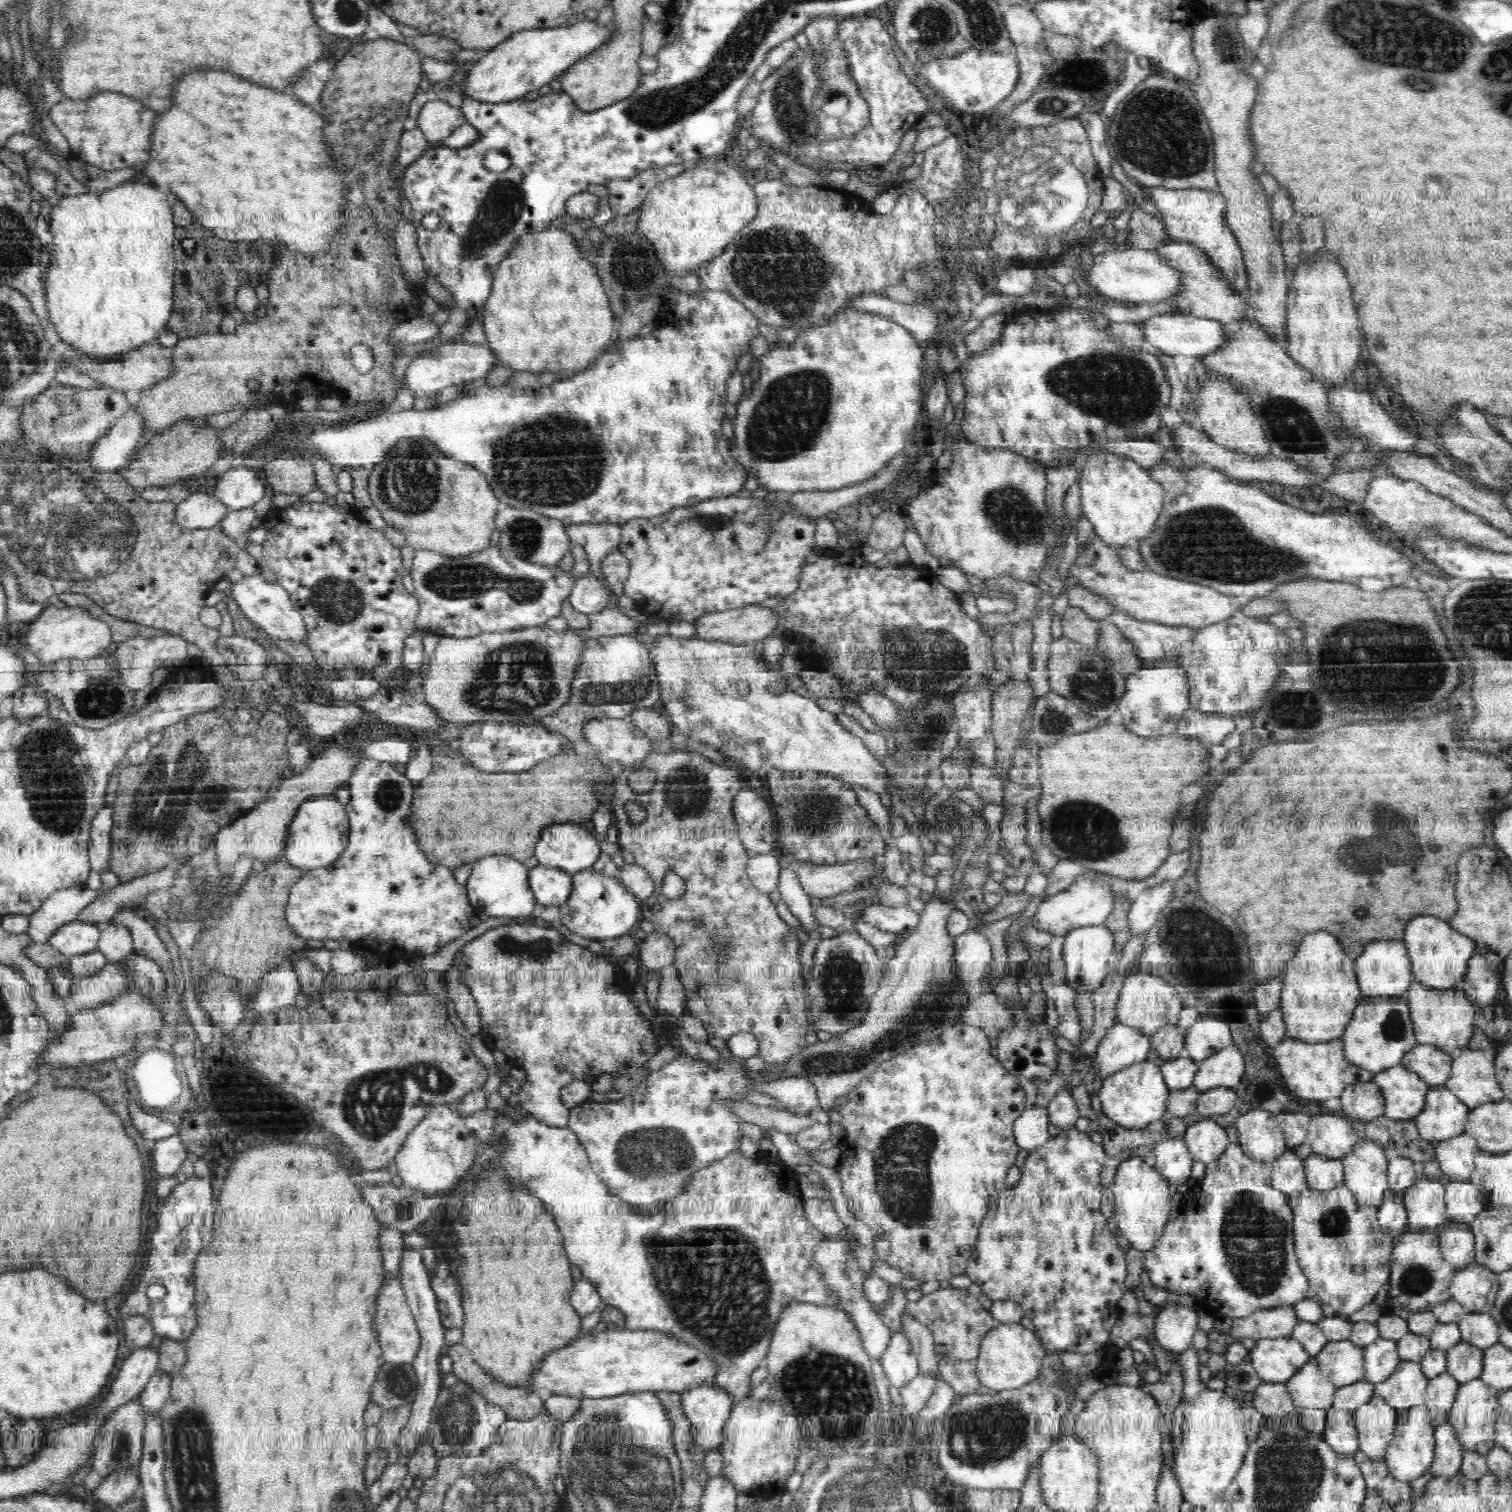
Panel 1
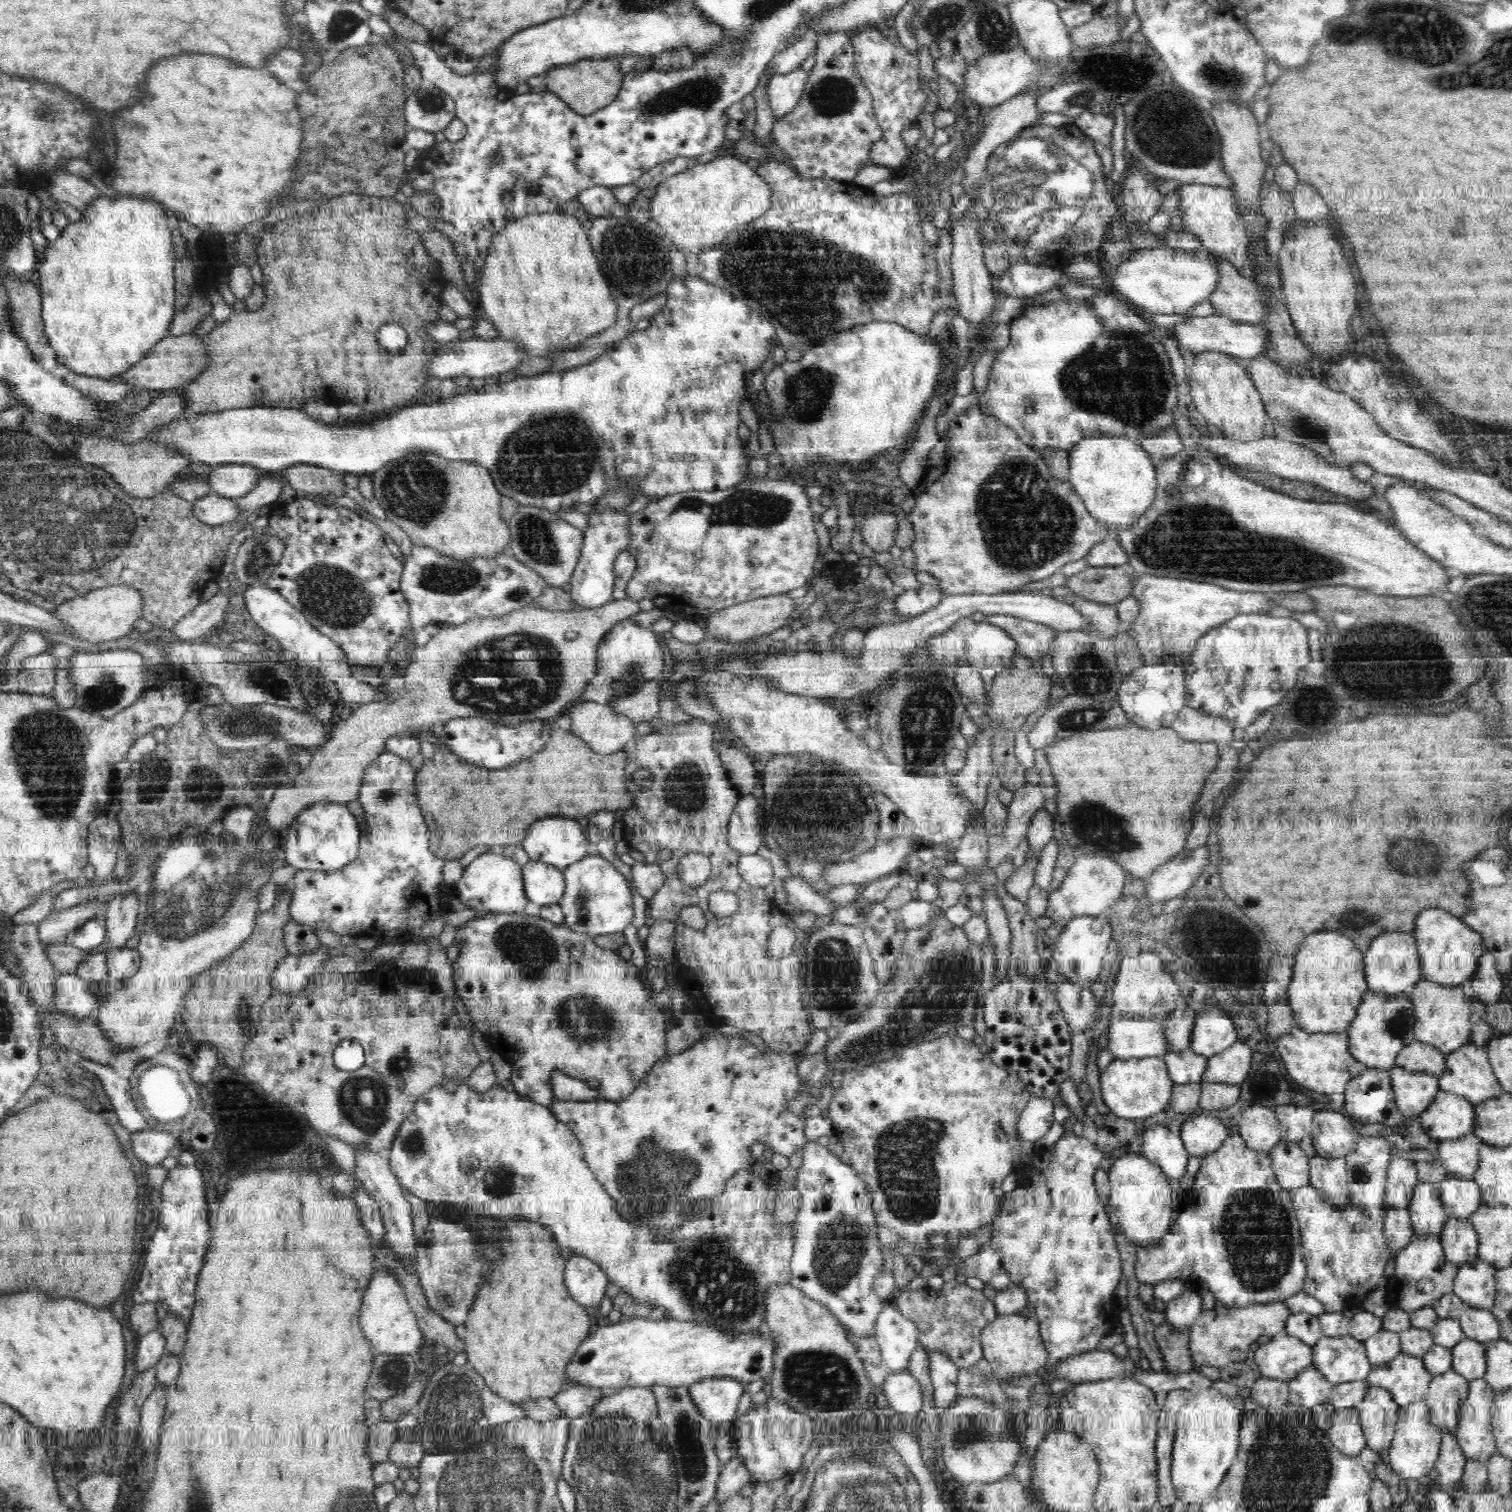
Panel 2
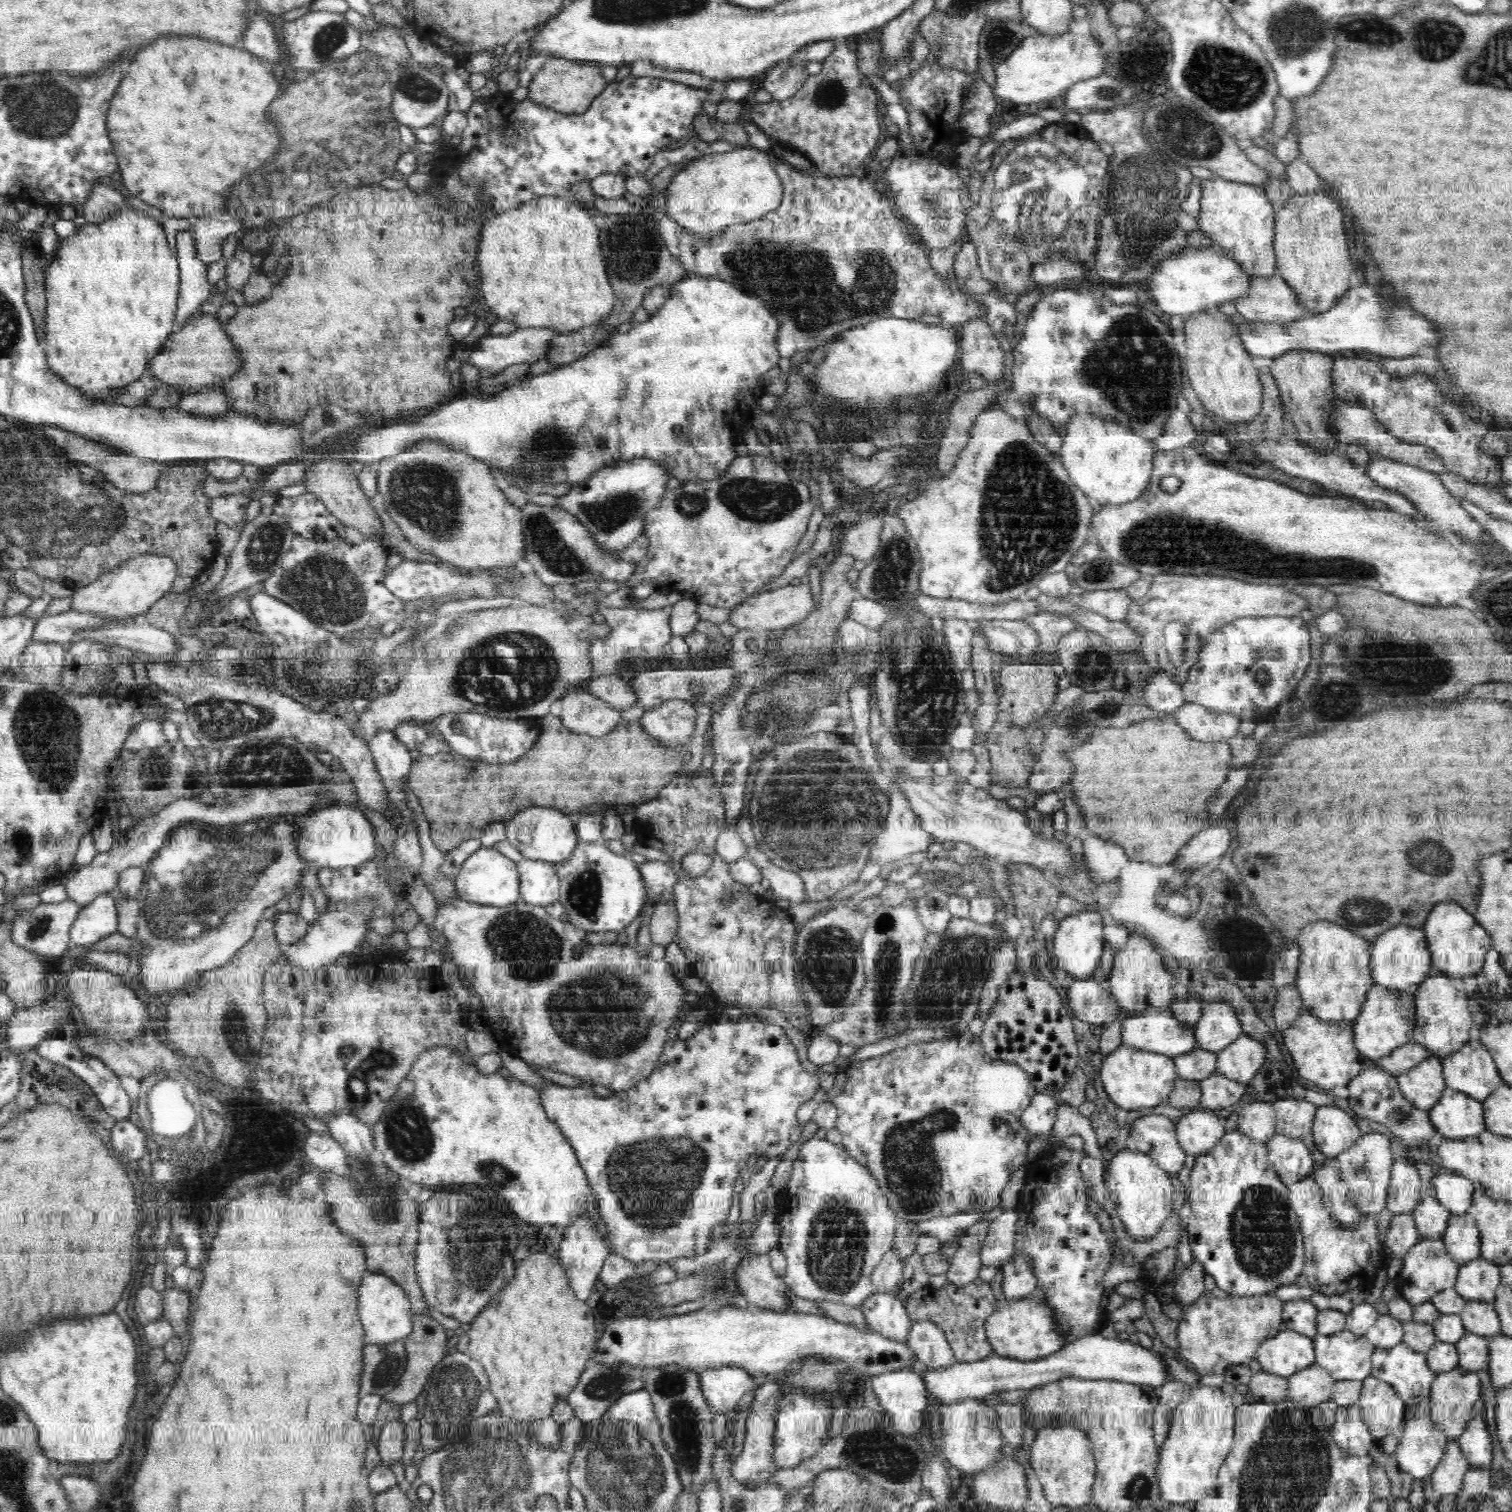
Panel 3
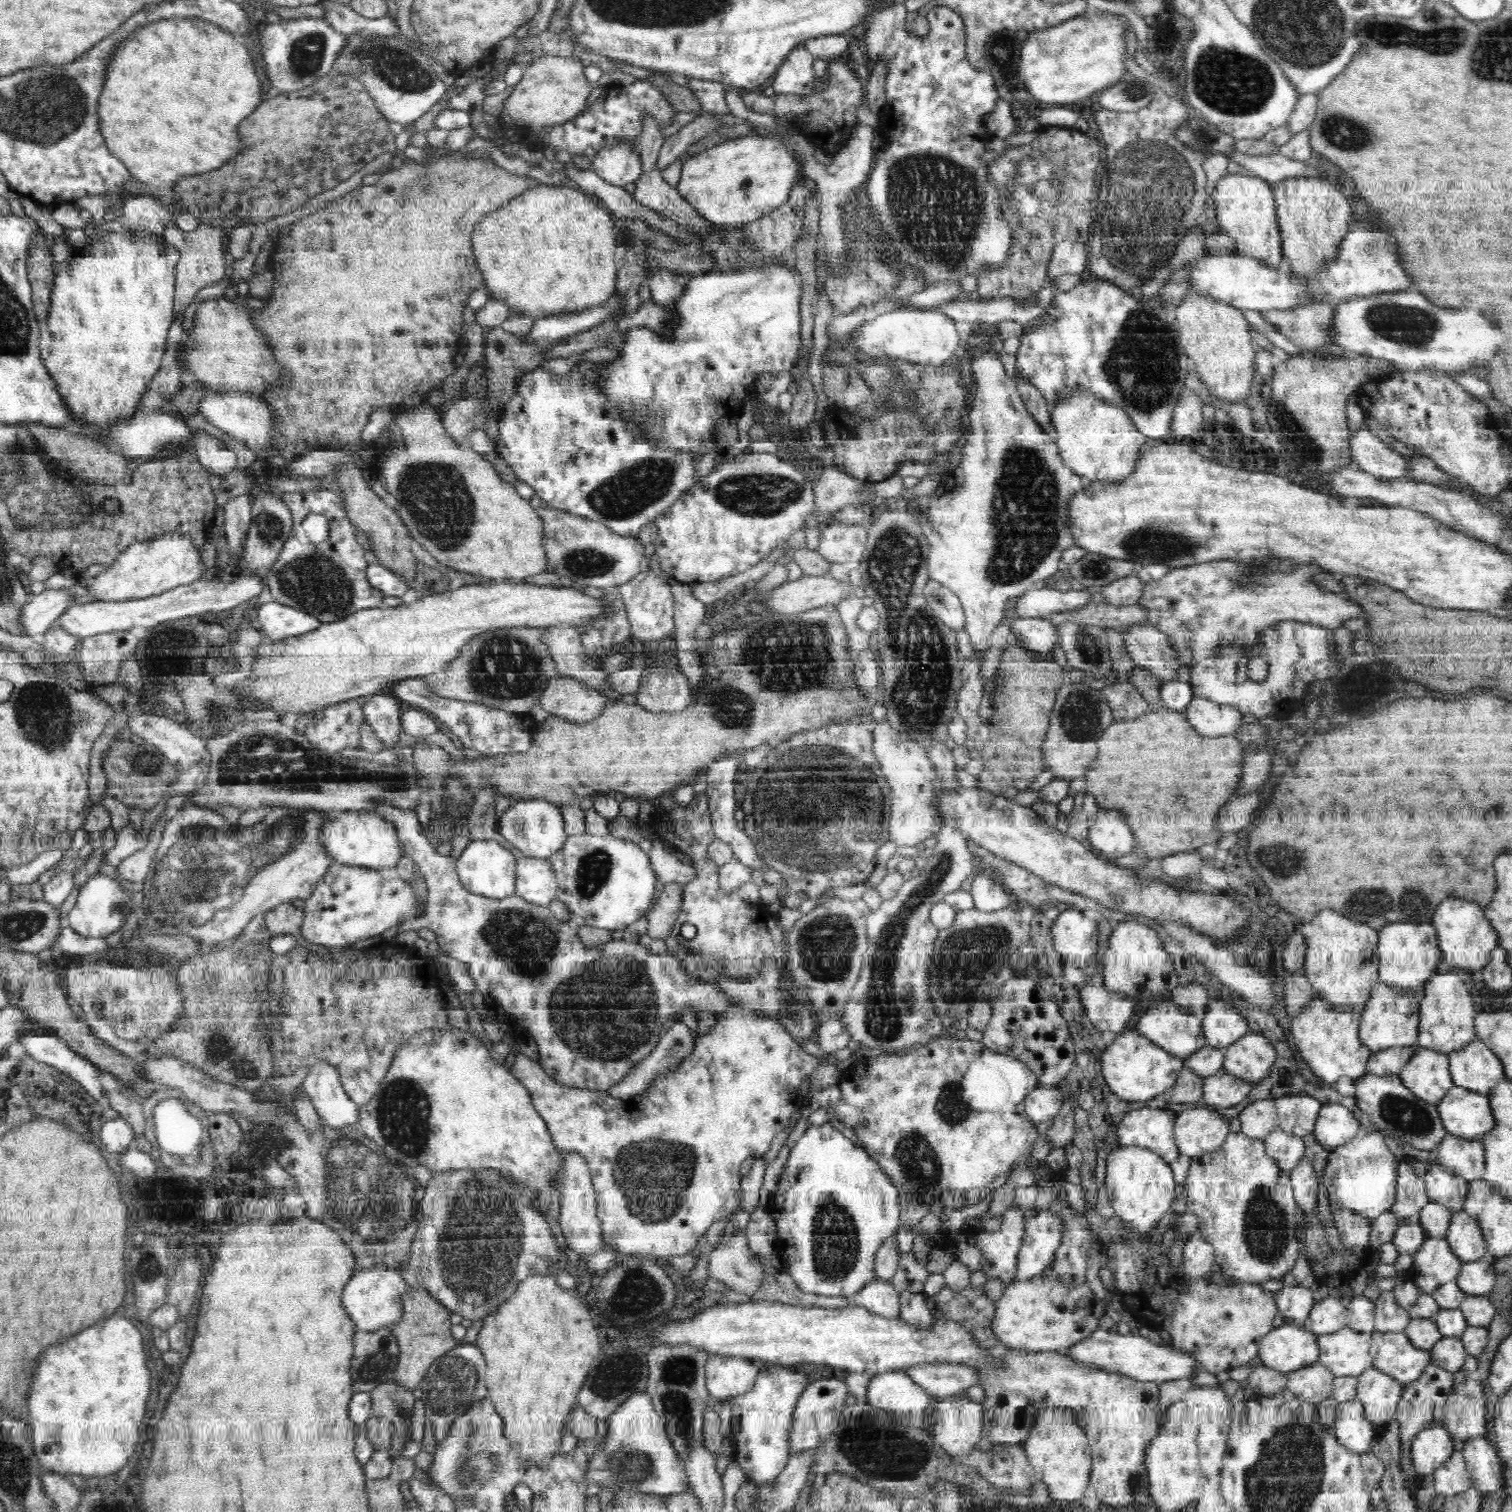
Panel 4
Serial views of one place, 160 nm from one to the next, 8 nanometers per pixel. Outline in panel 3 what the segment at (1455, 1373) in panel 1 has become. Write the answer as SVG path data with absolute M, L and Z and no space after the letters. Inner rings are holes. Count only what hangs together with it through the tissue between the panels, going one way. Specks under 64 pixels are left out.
M1466 1333L1455 1345L1459 1366L1470 1372L1486 1369L1489 1362L1489 1340L1487 1337Z

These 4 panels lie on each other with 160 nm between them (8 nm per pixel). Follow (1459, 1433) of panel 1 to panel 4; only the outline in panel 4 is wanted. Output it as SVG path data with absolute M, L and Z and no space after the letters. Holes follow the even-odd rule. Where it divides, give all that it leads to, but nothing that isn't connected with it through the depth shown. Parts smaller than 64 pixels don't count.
M1485 1437L1467 1439L1462 1451L1472 1481L1472 1488L1486 1498L1498 1490L1510 1490L1505 1484L1503 1461L1497 1447Z

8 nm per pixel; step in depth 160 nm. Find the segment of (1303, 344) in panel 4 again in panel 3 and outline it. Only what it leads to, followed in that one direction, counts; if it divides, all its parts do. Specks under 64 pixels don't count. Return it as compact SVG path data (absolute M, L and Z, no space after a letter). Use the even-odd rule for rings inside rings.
M1276 268L1272 277L1250 277L1250 293L1235 302L1236 310L1248 323L1288 325L1298 318L1308 318L1310 311L1301 306L1300 294L1285 280L1280 280Z

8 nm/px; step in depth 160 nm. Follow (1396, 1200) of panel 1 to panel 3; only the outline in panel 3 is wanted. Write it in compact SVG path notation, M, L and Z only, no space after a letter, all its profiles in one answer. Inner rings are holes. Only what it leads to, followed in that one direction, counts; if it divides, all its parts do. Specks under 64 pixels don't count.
M1394 1215L1390 1220L1390 1228L1386 1232L1385 1246L1390 1248L1390 1255L1394 1259L1403 1259L1412 1246L1422 1240L1416 1227L1413 1215Z

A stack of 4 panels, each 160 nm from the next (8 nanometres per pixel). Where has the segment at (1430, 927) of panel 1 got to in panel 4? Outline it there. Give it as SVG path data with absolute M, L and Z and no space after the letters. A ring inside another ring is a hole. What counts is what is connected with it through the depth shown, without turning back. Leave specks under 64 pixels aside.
M1446 898L1433 912L1433 927L1437 930L1438 946L1441 950L1442 960L1454 968L1468 970L1483 969L1488 964L1490 953L1499 946L1497 931L1485 917L1484 907L1476 902L1460 900L1460 898Z

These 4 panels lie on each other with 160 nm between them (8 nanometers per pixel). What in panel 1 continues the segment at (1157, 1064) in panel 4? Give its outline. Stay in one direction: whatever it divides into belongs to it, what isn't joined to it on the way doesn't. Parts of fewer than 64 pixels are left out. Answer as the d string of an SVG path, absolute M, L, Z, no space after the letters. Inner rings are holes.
M1142 1061L1123 1067L1115 1074L1103 1080L1102 1087L1097 1092L1101 1100L1103 1113L1124 1128L1140 1129L1148 1124L1161 1120L1167 1112L1167 1102L1171 1090L1166 1086L1161 1067L1156 1063Z

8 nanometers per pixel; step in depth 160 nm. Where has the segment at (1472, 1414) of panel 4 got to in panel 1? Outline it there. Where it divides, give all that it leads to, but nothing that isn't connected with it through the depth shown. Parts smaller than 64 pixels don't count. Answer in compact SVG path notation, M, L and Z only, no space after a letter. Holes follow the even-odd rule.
M1442 1373L1429 1379L1425 1392L1425 1402L1434 1426L1448 1421L1450 1410L1461 1383L1451 1374Z

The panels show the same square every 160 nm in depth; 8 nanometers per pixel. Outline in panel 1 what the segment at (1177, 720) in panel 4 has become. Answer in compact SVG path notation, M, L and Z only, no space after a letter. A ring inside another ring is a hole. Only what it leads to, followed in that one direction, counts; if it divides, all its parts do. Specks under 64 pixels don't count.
M1112 722L1042 747L1037 758L1042 789L1038 804L1042 844L1059 859L1073 860L1098 874L1122 880L1152 876L1170 854L1168 836L1172 834L1174 820L1170 816L1178 810L1184 780L1192 782L1196 778L1196 770L1206 756L1208 750L1196 739L1174 732L1156 740L1140 740L1124 726L1114 726Z

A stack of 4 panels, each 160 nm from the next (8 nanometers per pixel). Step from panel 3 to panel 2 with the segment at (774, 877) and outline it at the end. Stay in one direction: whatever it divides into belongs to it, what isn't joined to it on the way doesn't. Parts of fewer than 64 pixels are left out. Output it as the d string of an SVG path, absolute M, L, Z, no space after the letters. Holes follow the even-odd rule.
M798 876L786 879L783 886L788 902L796 908L796 911L813 912L822 920L826 917L832 917L838 908Z

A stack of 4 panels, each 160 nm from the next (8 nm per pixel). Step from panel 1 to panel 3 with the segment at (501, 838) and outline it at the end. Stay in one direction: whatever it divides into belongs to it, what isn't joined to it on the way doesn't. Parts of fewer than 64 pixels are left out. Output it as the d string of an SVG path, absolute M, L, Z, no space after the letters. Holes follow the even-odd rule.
M551 713L546 714L546 716L541 717L541 734L539 737L539 740L536 742L536 745L529 751L524 754L521 758L518 758L514 763L505 763L505 764L500 764L500 765L492 765L492 764L487 764L484 763L483 761L480 760L474 760L474 759L464 759L460 758L460 756L456 752L451 752L448 754L448 752L440 752L434 755L431 759L428 755L420 755L414 762L412 762L412 767L411 767L411 772L408 774L408 782L409 782L409 787L412 789L412 792L414 795L416 795L416 798L418 799L418 802L420 803L420 806L422 807L422 810L426 816L426 822L428 822L429 827L430 827L430 838L432 842L437 846L438 850L440 850L442 853L448 853L450 850L454 850L454 848L457 847L458 843L461 841L469 841L472 838L481 838L481 834L486 826L488 824L492 824L492 822L507 822L510 821L511 819L514 819L516 815L518 815L520 812L523 812L527 807L553 807L554 809L561 811L564 815L576 815L578 812L586 809L590 805L601 805L603 808L615 808L617 805L618 806L626 806L626 805L634 805L634 806L639 806L642 803L646 803L647 801L653 800L659 793L660 790L662 790L662 787L670 782L672 782L678 774L681 773L682 768L682 762L686 760L682 754L676 754L676 752L668 752L668 750L662 750L662 748L672 748L672 747L666 747L662 743L658 743L658 740L650 739L650 735L646 735L646 730L645 728L640 728L640 724L638 724L638 721L636 721L636 724L619 724L618 727L615 727L615 730L611 732L610 735L604 736L603 738L594 738L590 737L589 735L584 735L584 734L577 734L574 733L568 729L566 729L563 726L563 722L561 721L560 716L555 716L552 715Z

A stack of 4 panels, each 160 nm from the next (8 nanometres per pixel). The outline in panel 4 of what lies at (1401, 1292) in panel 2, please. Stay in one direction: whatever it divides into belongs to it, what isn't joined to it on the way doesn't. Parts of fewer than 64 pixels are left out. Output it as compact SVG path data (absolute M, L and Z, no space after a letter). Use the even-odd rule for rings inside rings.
M1427 1237L1413 1255L1409 1271L1420 1293L1432 1294L1446 1282L1456 1280L1462 1265L1446 1239Z

